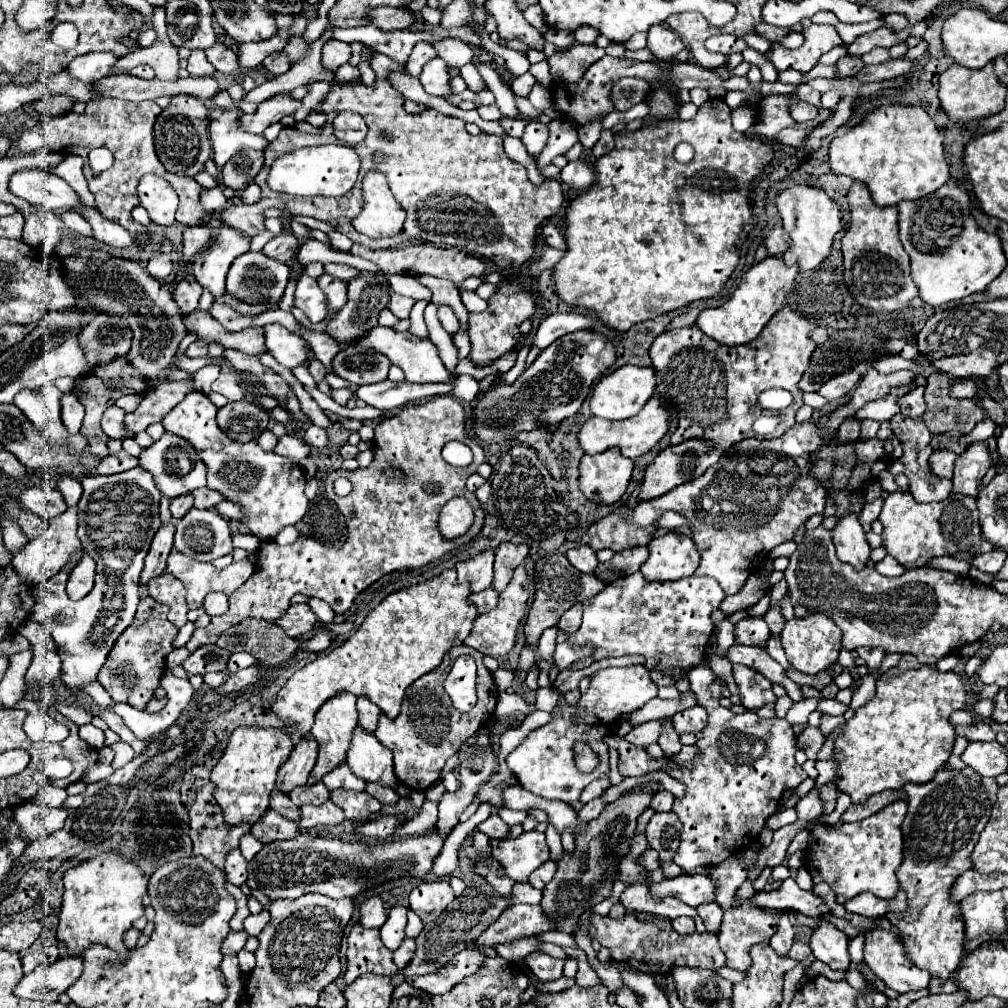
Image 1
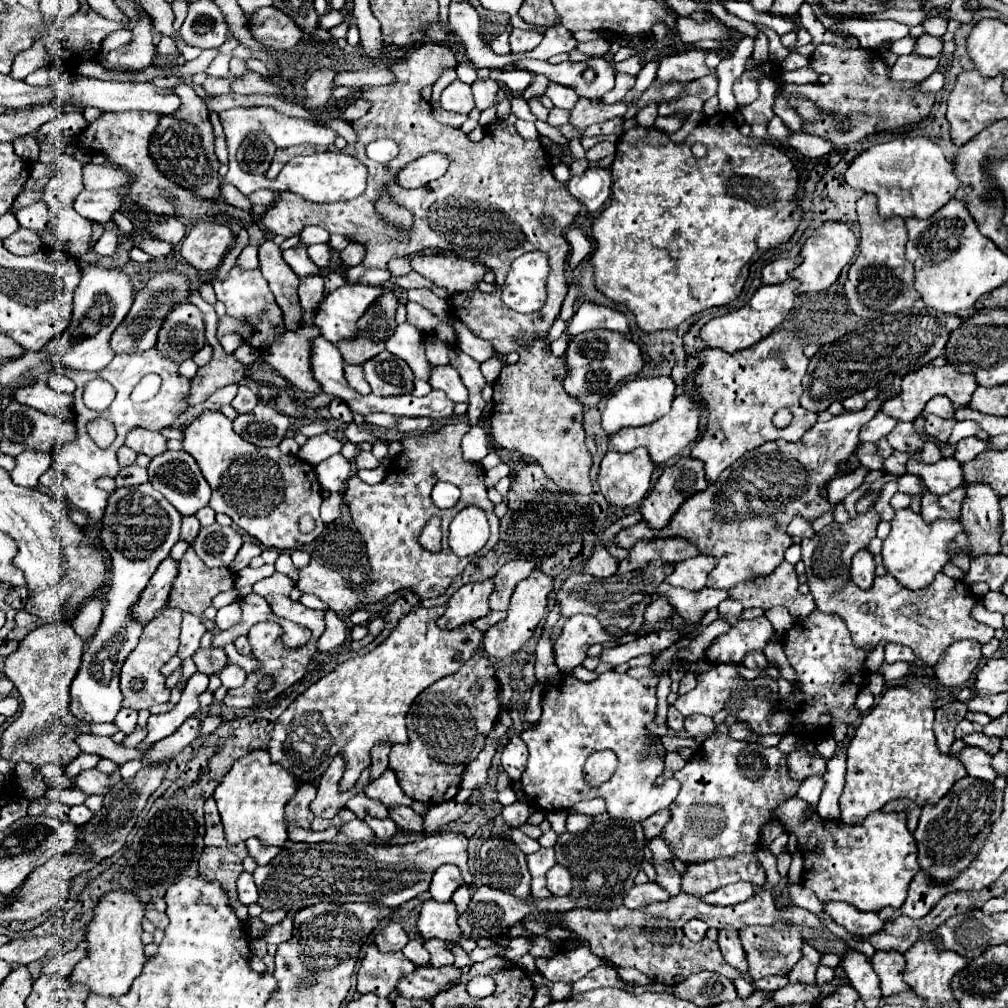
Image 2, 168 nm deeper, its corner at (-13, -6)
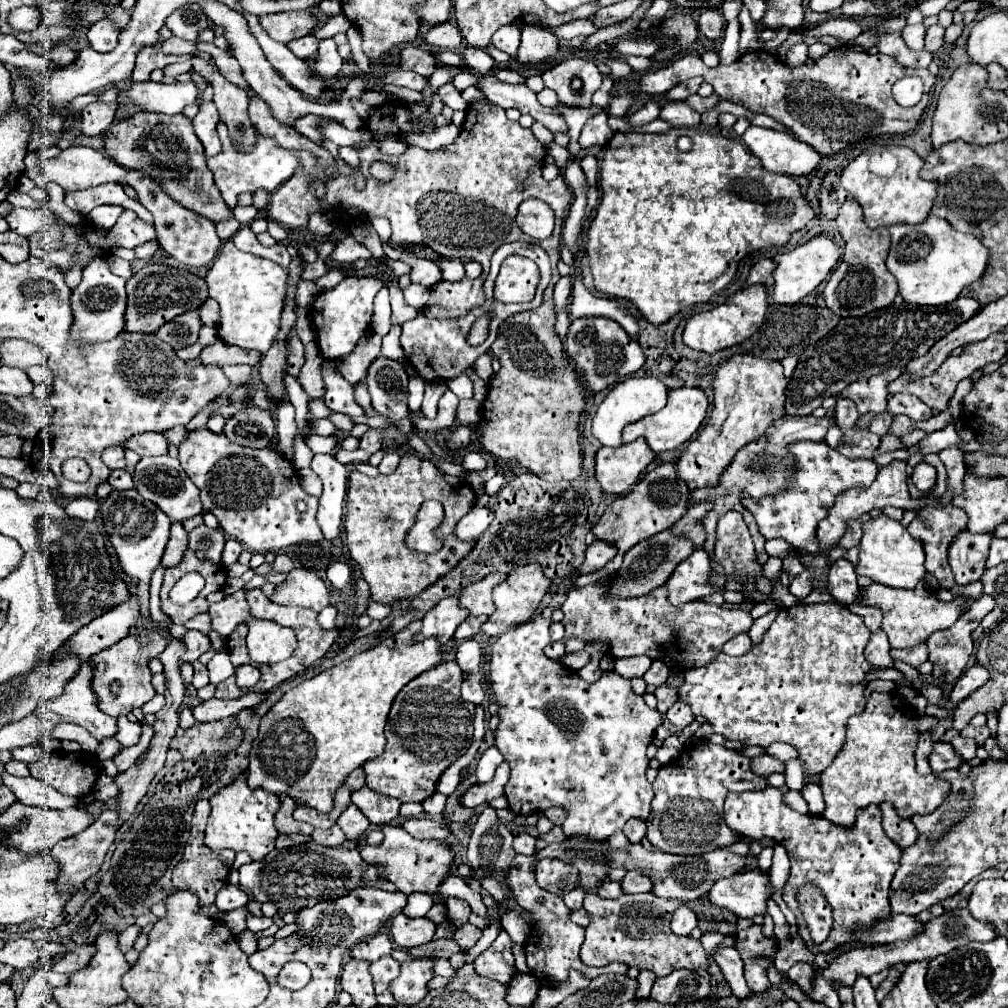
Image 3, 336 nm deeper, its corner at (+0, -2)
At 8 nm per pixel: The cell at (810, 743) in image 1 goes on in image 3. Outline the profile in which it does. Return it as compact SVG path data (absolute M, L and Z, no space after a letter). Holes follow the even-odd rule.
M762 754L758 758L754 758L754 772L758 772L760 776L770 776L776 772L784 772L784 762L770 756L770 754Z

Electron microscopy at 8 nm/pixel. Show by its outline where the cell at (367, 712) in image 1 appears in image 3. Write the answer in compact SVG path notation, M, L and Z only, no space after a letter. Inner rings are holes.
M358 766L354 772L350 772L350 776L346 778L346 784L348 784L352 790L360 790L360 788L366 784L366 776L364 776L362 766Z

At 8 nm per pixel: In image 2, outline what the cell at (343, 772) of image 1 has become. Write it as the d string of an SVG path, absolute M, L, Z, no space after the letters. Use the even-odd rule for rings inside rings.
M357 794L355 798L351 798L349 804L347 804L347 808L349 808L359 820L361 820L363 816L389 818L389 810L387 810L383 804L379 804L379 802L375 802L375 800L367 798L365 794Z

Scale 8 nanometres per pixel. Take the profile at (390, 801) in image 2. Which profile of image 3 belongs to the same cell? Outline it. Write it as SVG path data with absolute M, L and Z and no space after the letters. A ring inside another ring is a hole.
M368 786L352 792L352 802L364 812L364 816L368 816L368 820L372 824L392 822L398 816L398 810L402 804L398 798L378 794L378 792L370 790Z

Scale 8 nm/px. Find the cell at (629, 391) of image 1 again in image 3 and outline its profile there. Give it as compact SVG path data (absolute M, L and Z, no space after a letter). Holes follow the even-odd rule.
M634 376L634 378L628 378L620 384L616 384L608 394L606 398L602 400L602 404L598 406L594 418L592 418L592 434L602 442L602 446L622 446L622 428L630 422L636 422L636 420L642 420L644 416L648 414L656 414L658 410L664 408L666 404L666 386L658 380L658 378L652 378L652 376Z

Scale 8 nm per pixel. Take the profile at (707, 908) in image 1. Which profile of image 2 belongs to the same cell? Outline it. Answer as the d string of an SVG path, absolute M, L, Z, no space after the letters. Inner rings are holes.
M721 930L717 942L719 942L719 948L721 948L721 954L723 954L725 962L729 966L737 968L741 972L741 976L749 984L753 984L753 978L747 972L747 958L745 958L745 952L743 952L743 944L739 940L739 934L735 930Z

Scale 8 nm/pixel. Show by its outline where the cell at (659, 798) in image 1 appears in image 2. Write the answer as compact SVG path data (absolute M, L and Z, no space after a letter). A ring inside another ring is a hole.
M665 808L665 810L655 812L647 820L643 820L641 826L643 826L643 832L645 832L645 840L651 840L651 838L659 836L661 830L663 830L663 826L669 822L669 818L671 818L671 812Z

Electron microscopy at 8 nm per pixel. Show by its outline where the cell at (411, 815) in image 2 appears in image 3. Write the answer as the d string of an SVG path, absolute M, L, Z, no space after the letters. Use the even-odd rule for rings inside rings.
M430 818L404 820L402 828L414 838L436 838L436 840L448 838L448 828L444 828L440 822L430 820Z

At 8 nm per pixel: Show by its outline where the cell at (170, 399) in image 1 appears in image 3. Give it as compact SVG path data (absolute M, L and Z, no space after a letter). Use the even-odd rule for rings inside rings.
M216 340L214 344L208 344L200 352L200 362L204 366L218 366L218 368L224 368L228 364L250 364L250 366L254 366L260 362L260 352L242 350L238 346L230 346L222 340Z

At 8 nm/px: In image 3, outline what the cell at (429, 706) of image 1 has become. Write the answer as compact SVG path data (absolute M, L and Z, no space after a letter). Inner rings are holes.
M452 660L420 674L400 690L388 714L386 750L364 764L366 784L374 792L394 796L400 802L424 802L436 792L438 778L466 752L474 732L476 706L462 700L460 684L462 670Z

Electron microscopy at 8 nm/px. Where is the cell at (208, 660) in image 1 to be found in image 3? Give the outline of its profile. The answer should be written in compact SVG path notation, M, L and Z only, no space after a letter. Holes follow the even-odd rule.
M188 630L182 640L186 640L186 652L182 654L182 662L190 662L190 664L196 662L212 646L210 638L198 630Z

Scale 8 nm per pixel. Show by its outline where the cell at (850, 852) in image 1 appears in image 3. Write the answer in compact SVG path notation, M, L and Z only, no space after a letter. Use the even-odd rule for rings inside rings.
M768 786L762 792L730 794L724 804L724 820L726 824L732 824L738 834L750 836L754 840L772 838L788 850L790 876L784 886L782 898L796 914L798 934L802 936L812 954L830 952L838 944L852 942L850 934L856 926L872 924L878 918L890 918L888 890L892 876L900 868L902 848L898 848L898 844L894 844L886 836L882 828L880 806L872 804L868 808L858 810L854 826L848 828L832 824L830 820L816 814L800 814L792 810L784 802L784 792ZM804 884L816 884L832 906L834 926L830 930L828 942L814 944L804 916L800 916L800 904L796 900L796 894Z

